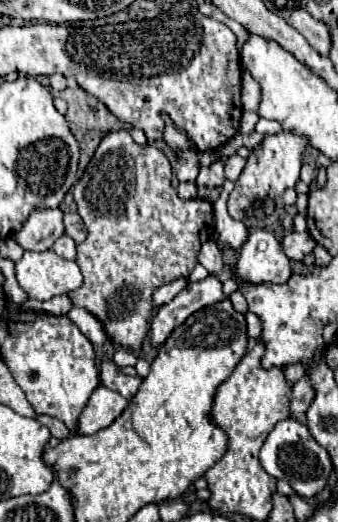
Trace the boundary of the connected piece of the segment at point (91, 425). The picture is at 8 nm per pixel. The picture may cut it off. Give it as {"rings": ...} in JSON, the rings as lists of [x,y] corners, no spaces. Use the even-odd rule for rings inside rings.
{"rings":[[[107,387],[95,389],[87,407],[79,417],[79,433],[93,435],[105,427],[109,427],[127,407],[127,399],[121,393],[115,393]]]}

